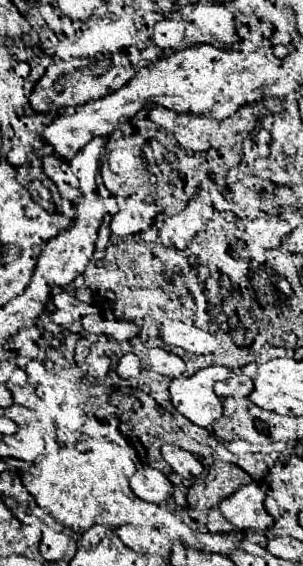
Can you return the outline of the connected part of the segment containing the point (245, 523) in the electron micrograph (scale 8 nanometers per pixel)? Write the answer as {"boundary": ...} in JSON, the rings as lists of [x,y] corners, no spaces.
{"boundary":[[[246,483],[218,503],[218,513],[236,529],[268,529],[272,517],[264,511],[264,495],[254,483]]]}

